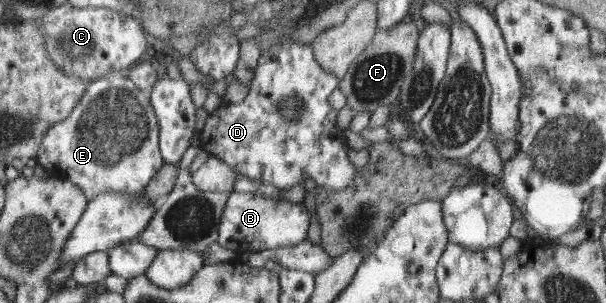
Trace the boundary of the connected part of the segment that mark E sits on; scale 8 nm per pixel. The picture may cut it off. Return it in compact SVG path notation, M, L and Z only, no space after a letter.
M110 73L86 86L86 92L71 116L46 132L35 158L50 177L80 186L90 199L110 191L134 194L145 188L164 167L161 150L158 150L158 130L161 128L158 128L158 117L150 98L130 79Z

